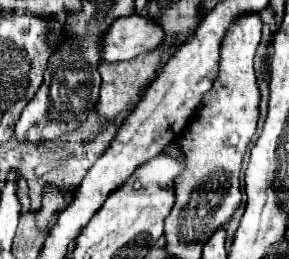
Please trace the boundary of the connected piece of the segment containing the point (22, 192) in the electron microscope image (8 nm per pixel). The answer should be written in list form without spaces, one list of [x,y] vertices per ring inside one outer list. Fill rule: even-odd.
[[[18,177],[16,185],[18,185],[18,199],[20,199],[20,203],[22,203],[22,215],[26,215],[26,213],[28,213],[28,207],[30,207],[27,180],[23,177]]]

